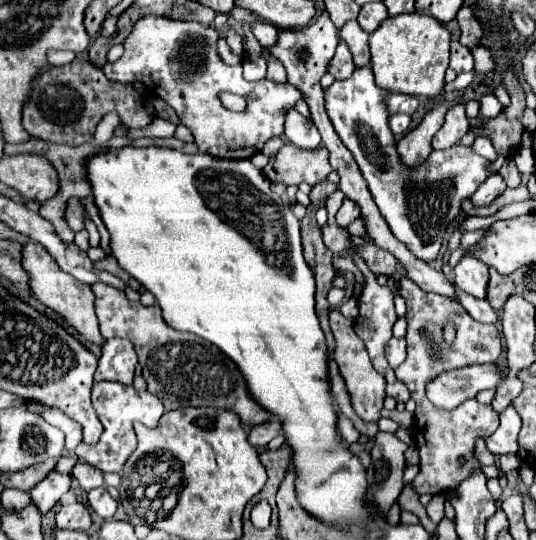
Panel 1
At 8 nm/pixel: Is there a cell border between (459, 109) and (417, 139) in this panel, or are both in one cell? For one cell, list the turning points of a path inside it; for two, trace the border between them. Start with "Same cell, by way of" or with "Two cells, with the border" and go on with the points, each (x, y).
Two cells, with the border (434, 150), (432, 146), (433, 137), (443, 126), (446, 112), (450, 109), (451, 103)

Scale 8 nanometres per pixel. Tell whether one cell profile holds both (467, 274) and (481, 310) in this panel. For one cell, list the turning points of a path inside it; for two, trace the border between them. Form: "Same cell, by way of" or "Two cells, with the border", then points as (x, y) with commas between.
Two cells, with the border (454, 286), (457, 286), (460, 290), (463, 289), (463, 291), (466, 291), (467, 293), (474, 295), (475, 297), (481, 299), (486, 298)

